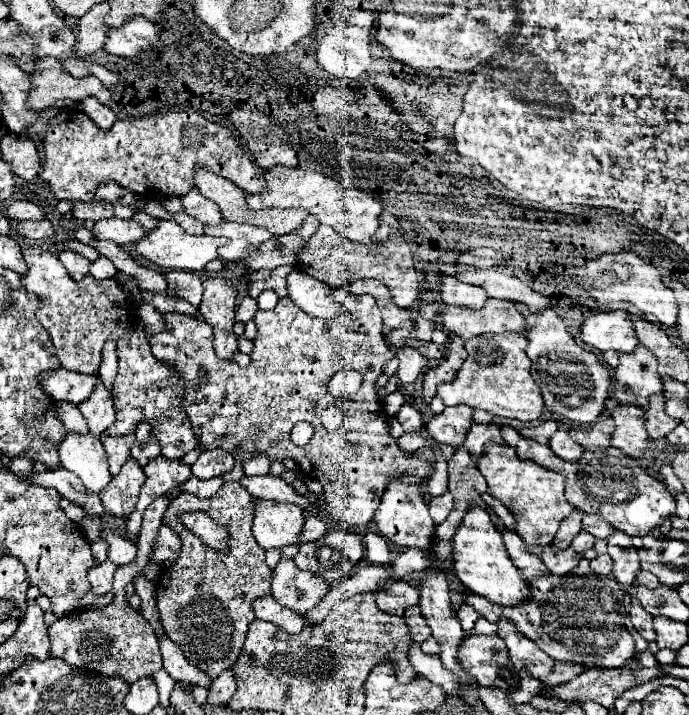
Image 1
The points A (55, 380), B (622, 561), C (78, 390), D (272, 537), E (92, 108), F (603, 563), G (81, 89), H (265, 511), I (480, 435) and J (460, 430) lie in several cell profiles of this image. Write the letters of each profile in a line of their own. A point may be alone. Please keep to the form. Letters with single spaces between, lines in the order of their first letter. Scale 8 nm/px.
A C
B
D H
E
F
G
I
J

